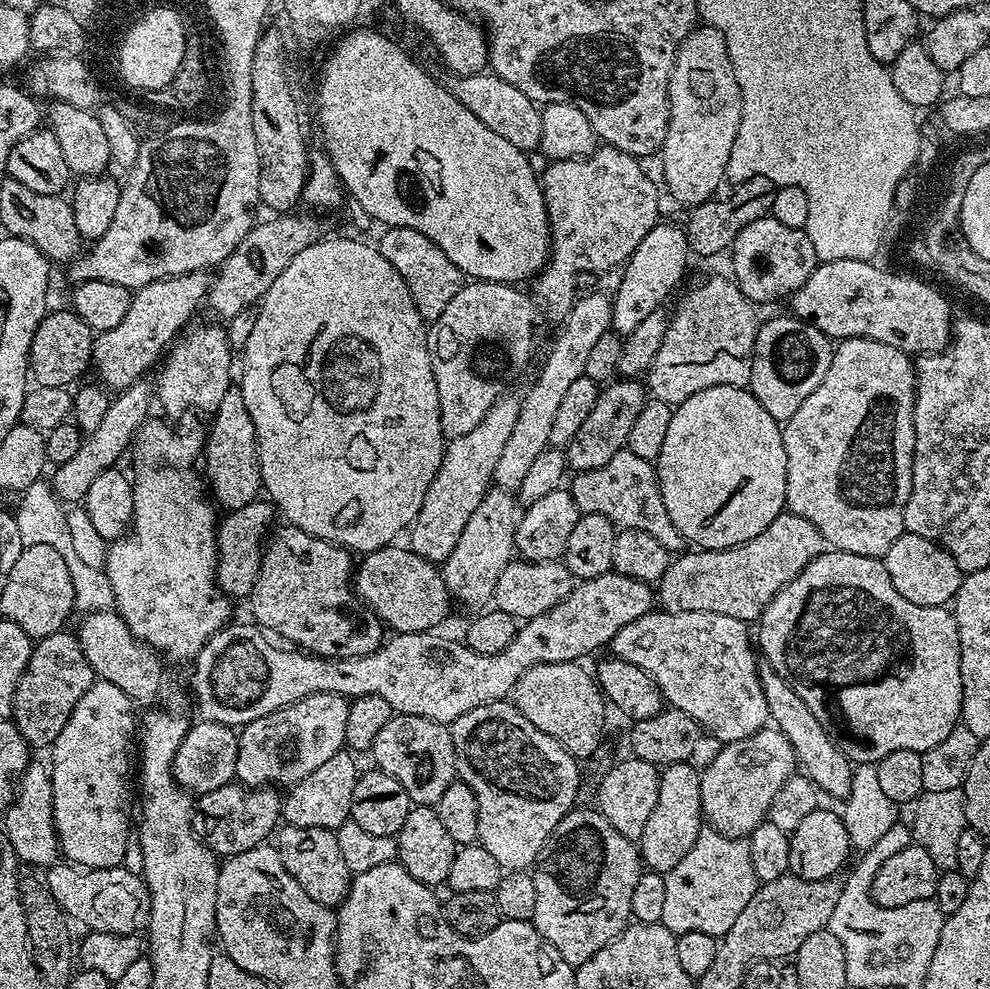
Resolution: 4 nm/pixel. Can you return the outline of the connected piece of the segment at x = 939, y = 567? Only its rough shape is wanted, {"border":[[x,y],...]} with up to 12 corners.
{"border":[[904,531],[882,559],[918,606],[955,601],[960,567],[943,546]]}

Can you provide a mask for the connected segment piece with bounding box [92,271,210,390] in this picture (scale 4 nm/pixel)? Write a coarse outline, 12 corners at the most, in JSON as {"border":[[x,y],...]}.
{"border":[[209,273],[135,289],[92,341],[99,383],[143,381],[207,297]]}

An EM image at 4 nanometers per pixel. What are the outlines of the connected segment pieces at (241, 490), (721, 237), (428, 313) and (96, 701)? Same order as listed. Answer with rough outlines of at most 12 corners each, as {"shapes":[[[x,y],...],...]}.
{"shapes":[[[239,385],[204,442],[211,495],[227,511],[259,497],[257,430]],[[755,176],[689,211],[689,249],[727,253],[771,213],[777,184]],[[385,227],[378,247],[418,314],[438,319],[464,272],[418,230]],[[97,679],[50,746],[63,859],[125,863],[134,701]]]}

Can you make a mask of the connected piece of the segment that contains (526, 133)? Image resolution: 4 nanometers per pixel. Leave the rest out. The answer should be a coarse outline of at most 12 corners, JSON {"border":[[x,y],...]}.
{"border":[[491,74],[461,76],[452,95],[526,154],[539,149],[540,108]]}

